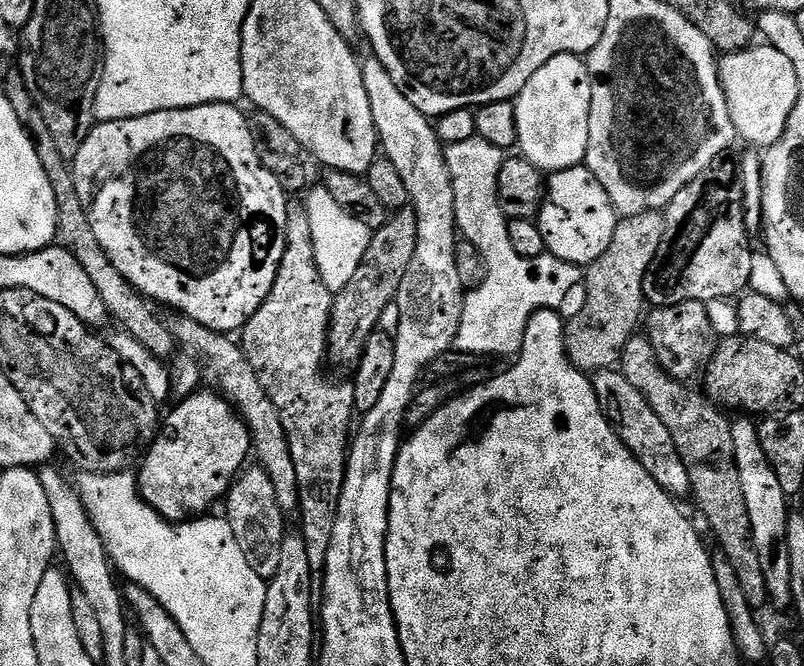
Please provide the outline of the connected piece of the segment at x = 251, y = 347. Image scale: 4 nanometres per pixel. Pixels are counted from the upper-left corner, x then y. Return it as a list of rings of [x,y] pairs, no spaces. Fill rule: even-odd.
[[[289,203],[286,214],[286,250],[282,254],[282,262],[278,266],[278,274],[274,278],[270,294],[242,329],[242,347],[250,366],[254,366],[254,374],[258,374],[258,382],[262,382],[270,402],[274,402],[282,418],[282,426],[290,446],[290,458],[294,458],[294,474],[298,474],[300,491],[298,535],[306,542],[312,591],[316,594],[324,591],[326,558],[330,554],[330,538],[334,538],[334,522],[338,522],[338,502],[342,498],[350,437],[354,432],[352,416],[357,415],[352,380],[331,380],[324,373],[328,358],[328,327],[333,299],[334,293],[326,286],[326,282],[322,282],[322,274],[318,274],[318,262],[314,258],[314,234],[310,234],[310,214],[307,207],[303,203]]]

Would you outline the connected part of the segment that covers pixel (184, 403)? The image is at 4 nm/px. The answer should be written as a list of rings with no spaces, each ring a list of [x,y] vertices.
[[[197,390],[179,401],[169,416],[163,417],[156,433],[156,439],[146,449],[138,464],[139,493],[141,499],[150,505],[164,520],[190,521],[200,518],[211,504],[225,499],[237,476],[249,463],[253,451],[252,435],[240,413],[215,390]]]

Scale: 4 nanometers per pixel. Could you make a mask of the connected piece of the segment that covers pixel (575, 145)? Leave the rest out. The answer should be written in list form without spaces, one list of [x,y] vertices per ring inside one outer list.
[[[558,54],[514,97],[519,155],[545,174],[581,167],[588,158],[592,79],[580,56]]]

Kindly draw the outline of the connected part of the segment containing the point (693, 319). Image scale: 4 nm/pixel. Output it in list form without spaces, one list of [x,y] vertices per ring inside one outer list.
[[[703,300],[694,302],[682,302],[669,308],[652,308],[646,316],[646,335],[650,346],[654,346],[654,354],[658,362],[676,380],[692,382],[696,375],[703,373],[706,362],[712,359],[714,351],[714,339],[712,340],[712,316],[708,313],[709,305]]]

